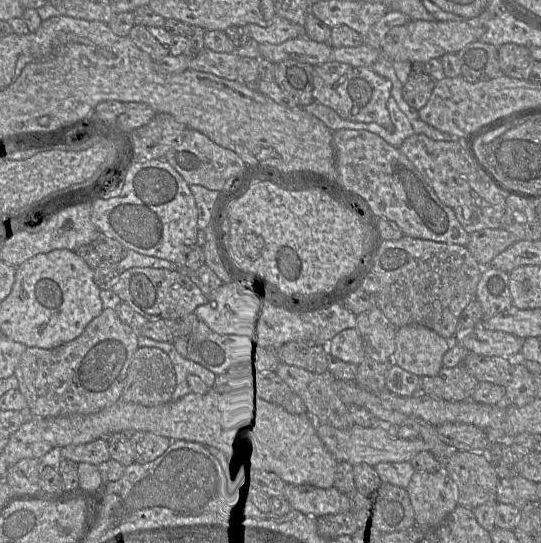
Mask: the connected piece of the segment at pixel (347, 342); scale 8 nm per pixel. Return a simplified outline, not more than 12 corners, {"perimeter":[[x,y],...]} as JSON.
{"perimeter":[[357,328],[341,331],[326,354],[356,365],[366,358]]}

